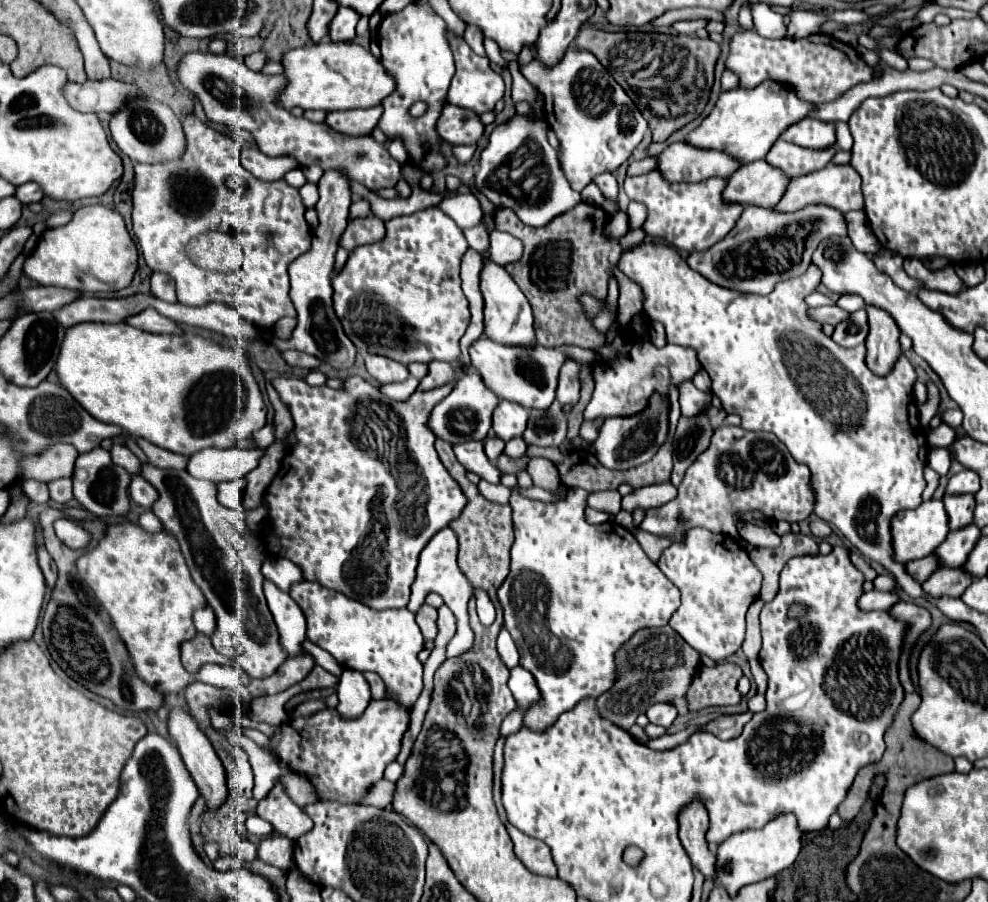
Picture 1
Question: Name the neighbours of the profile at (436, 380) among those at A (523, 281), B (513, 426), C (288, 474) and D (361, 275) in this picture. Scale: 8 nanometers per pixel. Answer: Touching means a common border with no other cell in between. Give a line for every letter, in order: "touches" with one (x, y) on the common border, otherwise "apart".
A: apart
B: apart
C: touches (436, 386)
D: touches (440, 360)

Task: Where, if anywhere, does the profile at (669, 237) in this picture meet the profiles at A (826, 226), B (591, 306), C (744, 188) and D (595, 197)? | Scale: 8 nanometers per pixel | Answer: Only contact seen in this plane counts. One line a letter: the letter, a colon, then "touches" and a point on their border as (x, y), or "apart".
A: touches (721, 239)
B: apart
C: touches (727, 203)
D: apart

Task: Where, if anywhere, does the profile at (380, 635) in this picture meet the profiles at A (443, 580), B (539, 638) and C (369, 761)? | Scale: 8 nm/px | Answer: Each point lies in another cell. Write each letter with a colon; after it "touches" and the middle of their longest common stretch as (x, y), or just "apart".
A: touches (411, 611)
B: apart
C: touches (398, 703)

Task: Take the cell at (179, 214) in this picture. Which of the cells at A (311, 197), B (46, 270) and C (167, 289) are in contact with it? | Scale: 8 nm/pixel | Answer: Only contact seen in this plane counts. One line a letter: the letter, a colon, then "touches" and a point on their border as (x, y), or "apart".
A: touches (301, 199)
B: touches (137, 246)
C: touches (171, 280)

